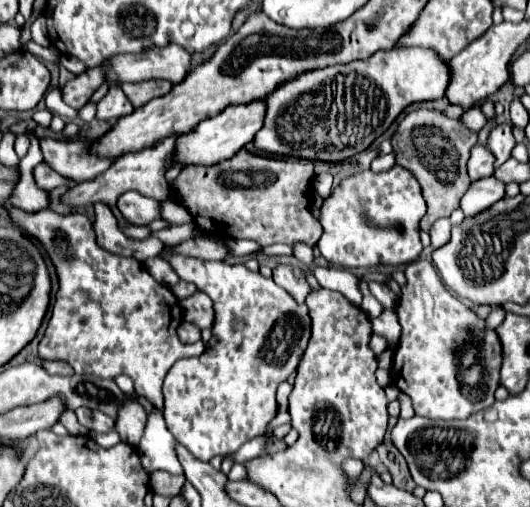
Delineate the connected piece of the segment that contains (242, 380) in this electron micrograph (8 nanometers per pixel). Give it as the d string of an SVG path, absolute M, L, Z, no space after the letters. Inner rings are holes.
M173 255L167 261L175 267L183 281L195 283L201 291L205 291L213 299L215 307L215 325L213 333L219 337L219 343L205 351L201 357L179 359L167 373L163 381L165 395L165 421L175 439L191 451L193 457L201 461L209 461L215 455L235 453L245 441L263 435L263 429L277 413L275 391L281 381L285 381L297 367L309 335L311 335L311 319L307 315L307 307L293 301L293 297L281 289L273 279L263 277L261 273L249 271L243 263L227 265L225 261L201 261L191 257ZM281 325L281 347L267 347L269 335L275 327Z

